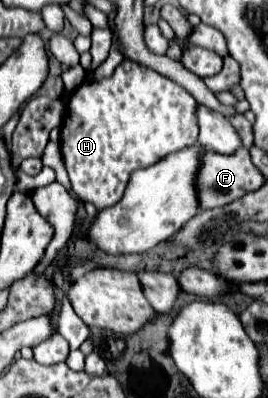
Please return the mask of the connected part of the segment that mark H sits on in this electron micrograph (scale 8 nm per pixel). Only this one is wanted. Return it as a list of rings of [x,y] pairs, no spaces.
[[[123,61],[121,65],[117,65],[111,77],[99,81],[97,79],[83,81],[71,93],[61,123],[61,155],[73,191],[83,201],[93,203],[99,209],[107,209],[115,205],[123,197],[129,177],[135,169],[149,167],[161,161],[165,155],[197,143],[197,135],[199,135],[197,105],[199,103],[185,89],[167,81],[153,69],[145,69],[143,65],[133,65],[133,61]]]

